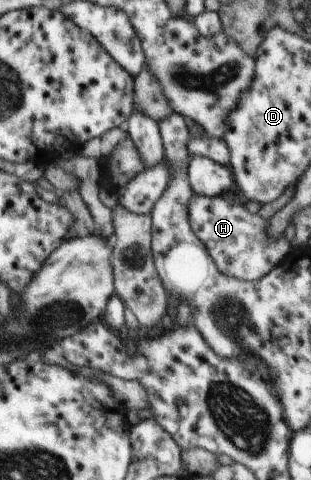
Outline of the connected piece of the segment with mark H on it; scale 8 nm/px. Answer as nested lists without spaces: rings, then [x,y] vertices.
[[[195,193],[187,204],[188,222],[194,234],[203,243],[207,253],[214,261],[216,268],[227,277],[243,280],[246,282],[257,281],[273,267],[277,266],[286,255],[291,255],[292,239],[281,236],[271,240],[267,235],[267,221],[257,214],[250,214],[243,205],[239,205],[237,199],[227,200],[219,196],[200,196]]]

